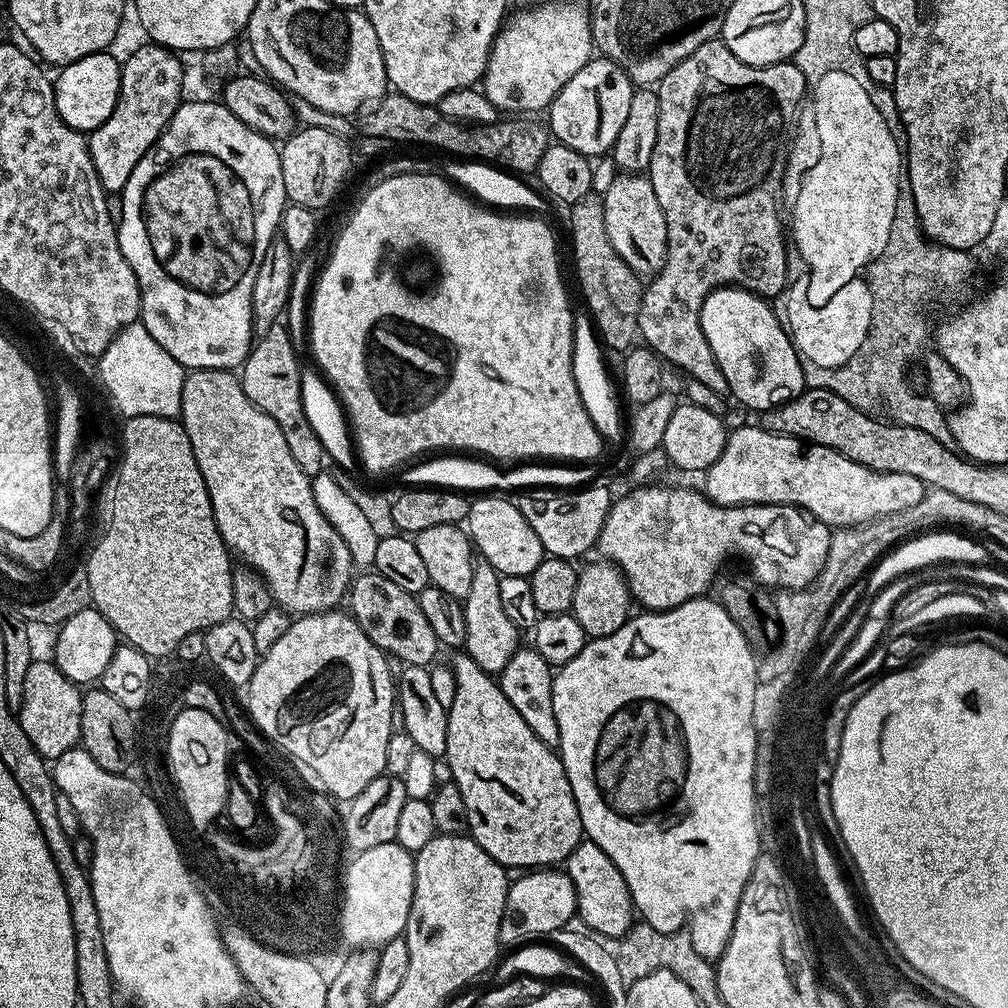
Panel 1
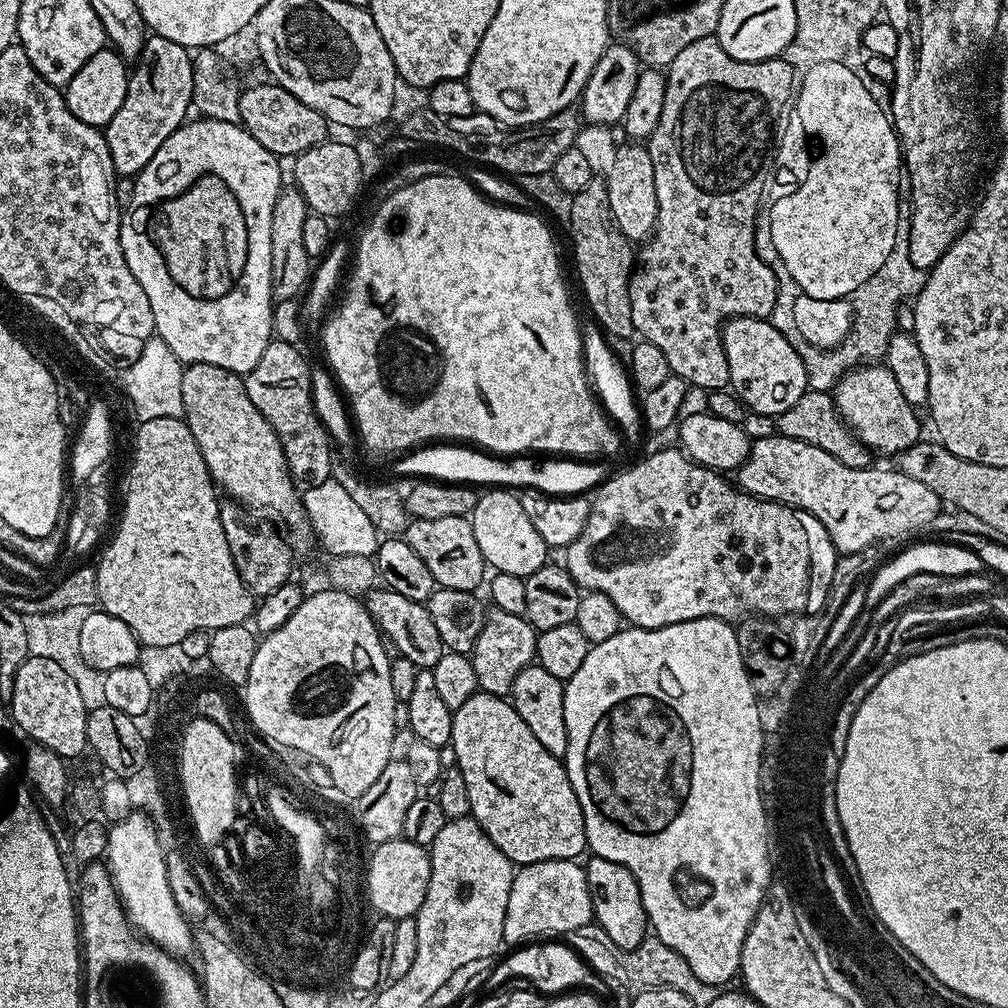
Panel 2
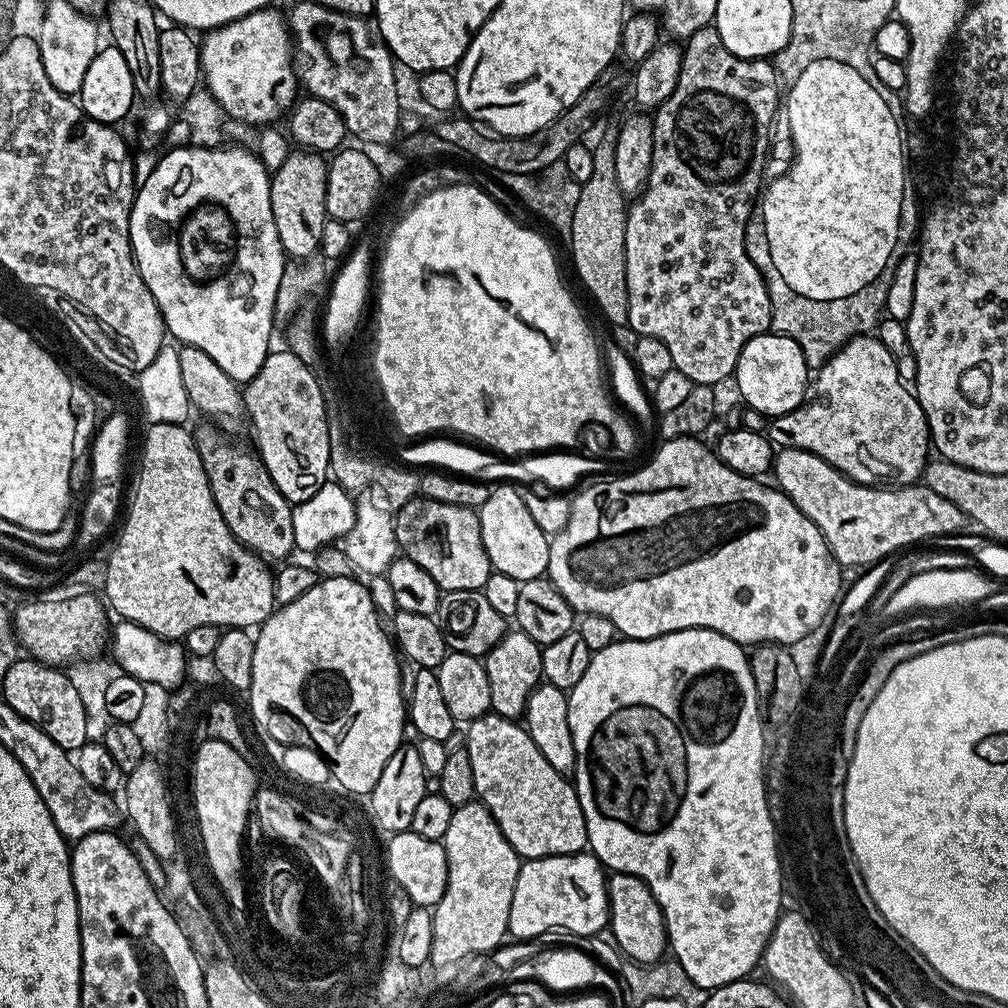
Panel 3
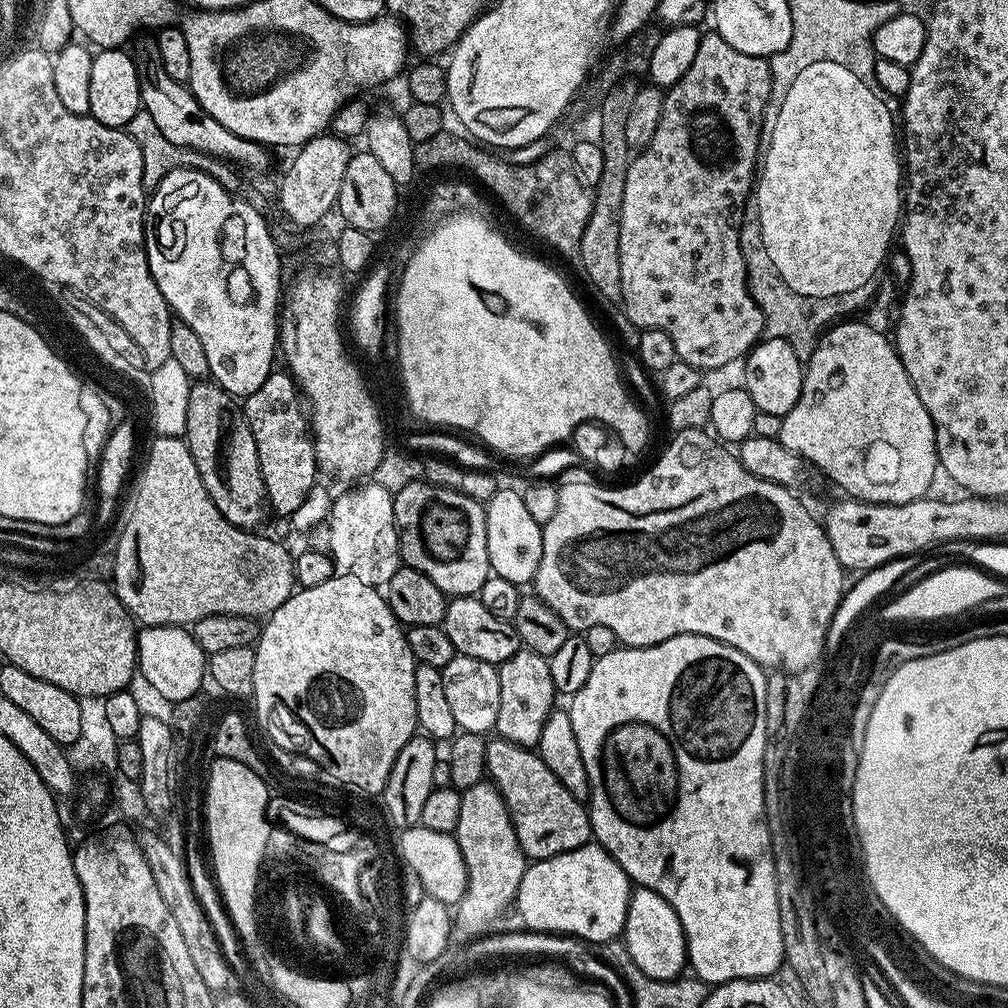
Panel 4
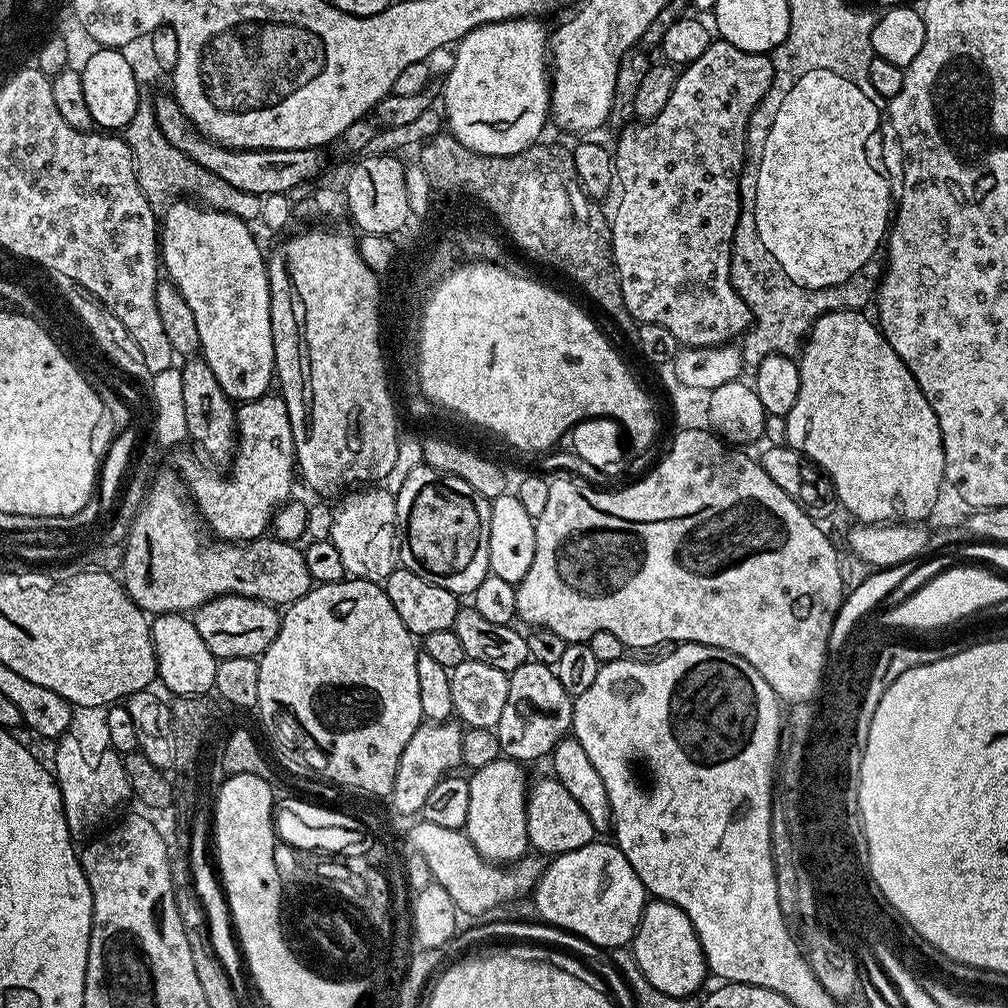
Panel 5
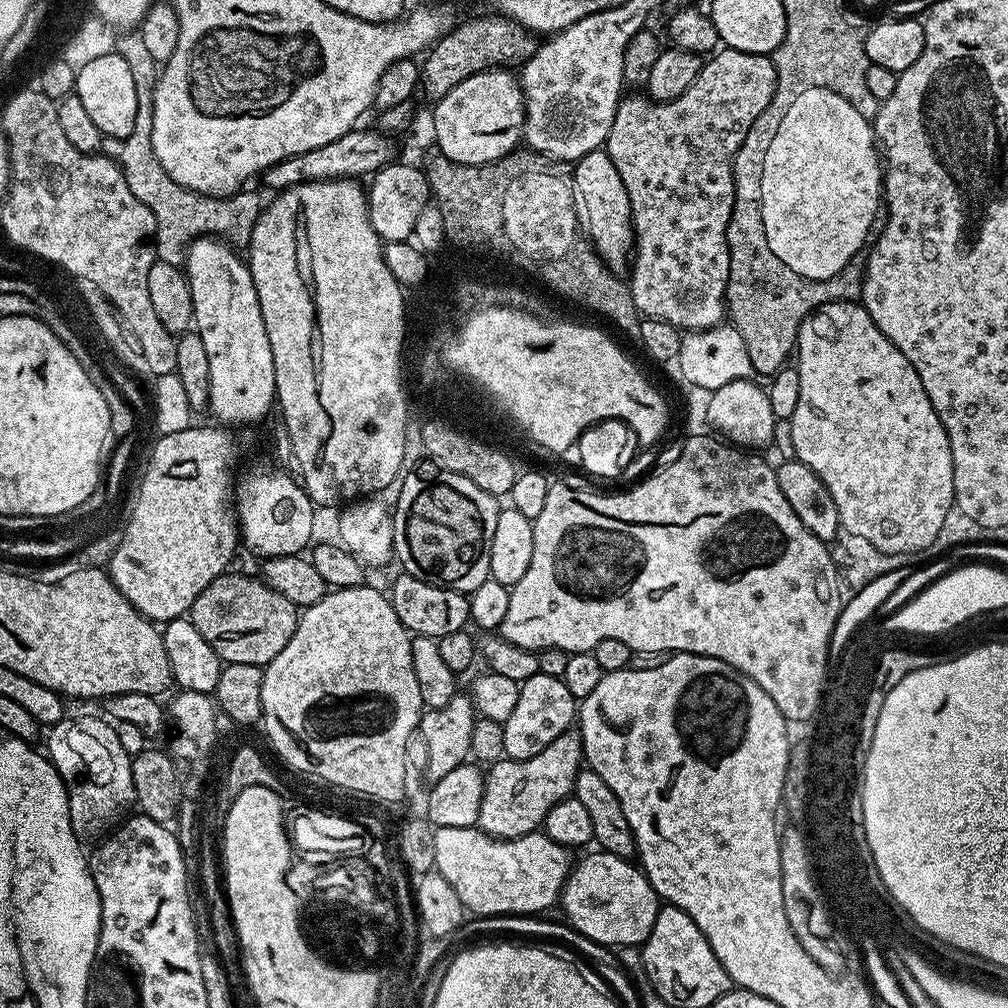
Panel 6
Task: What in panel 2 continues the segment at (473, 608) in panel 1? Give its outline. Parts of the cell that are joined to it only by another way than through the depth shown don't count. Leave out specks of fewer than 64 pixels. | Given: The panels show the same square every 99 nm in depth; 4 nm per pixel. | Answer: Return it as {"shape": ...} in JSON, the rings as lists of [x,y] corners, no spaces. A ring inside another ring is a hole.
{"shape":[[[493,607],[485,615],[482,634],[478,634],[478,642],[474,642],[474,650],[470,653],[477,689],[486,694],[507,697],[518,674],[535,661],[537,635],[536,629],[523,616],[506,614],[506,610]]]}

